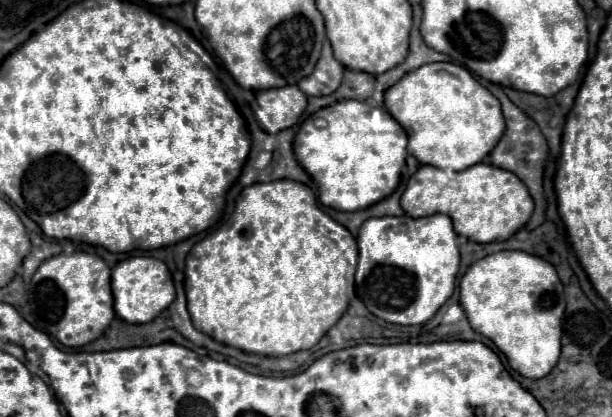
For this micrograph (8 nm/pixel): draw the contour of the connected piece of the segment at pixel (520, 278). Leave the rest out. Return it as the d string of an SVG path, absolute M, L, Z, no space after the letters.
M498 251L468 267L460 279L460 305L474 331L488 337L524 377L540 379L560 357L564 287L556 269L524 251Z

